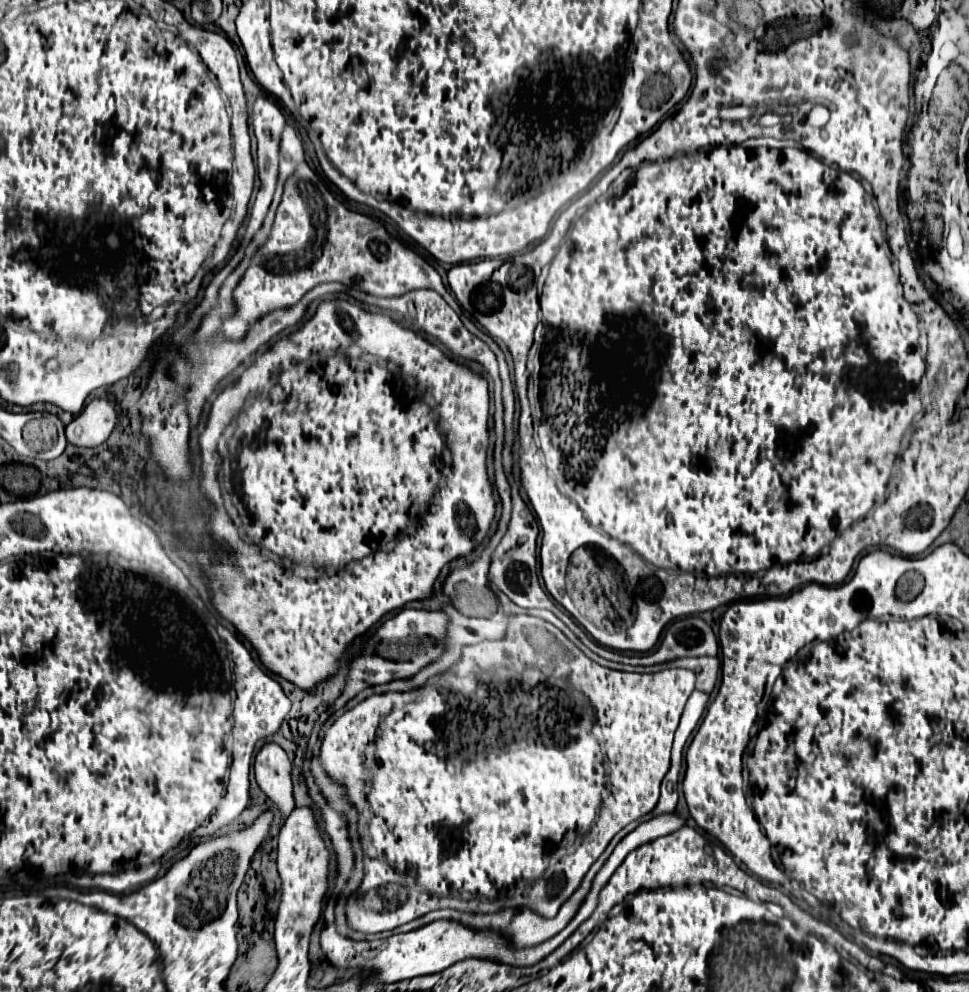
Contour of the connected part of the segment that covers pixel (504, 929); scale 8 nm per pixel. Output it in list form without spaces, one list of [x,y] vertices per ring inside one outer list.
[[[587,872],[587,876],[583,878],[579,890],[561,906],[559,914],[557,914],[555,918],[551,918],[551,920],[545,920],[545,918],[533,914],[533,912],[527,910],[527,908],[521,908],[521,910],[501,910],[499,914],[463,914],[463,912],[457,912],[457,910],[437,910],[437,912],[425,914],[423,918],[419,918],[419,920],[415,920],[415,922],[409,922],[409,924],[405,924],[405,926],[401,926],[401,928],[385,931],[383,934],[379,934],[379,938],[387,938],[387,936],[394,934],[411,932],[411,930],[417,930],[417,928],[425,926],[425,924],[431,922],[431,920],[441,920],[441,918],[445,918],[445,920],[461,922],[461,924],[465,924],[467,928],[473,928],[473,930],[481,930],[481,932],[499,932],[501,936],[505,936],[505,940],[509,940],[509,946],[511,946],[513,950],[533,948],[533,946],[537,946],[537,944],[541,944],[541,942],[553,938],[555,934],[559,934],[559,932],[569,924],[569,920],[571,920],[571,918],[575,916],[575,912],[579,910],[583,898],[587,896],[587,892],[589,892],[589,888],[591,888],[591,882],[593,882],[593,872]]]

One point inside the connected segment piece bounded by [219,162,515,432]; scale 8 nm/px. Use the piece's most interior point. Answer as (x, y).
(315, 239)

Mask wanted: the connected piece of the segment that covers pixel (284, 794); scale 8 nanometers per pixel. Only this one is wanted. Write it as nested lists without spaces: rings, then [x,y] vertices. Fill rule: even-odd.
[[[265,744],[255,756],[255,778],[265,796],[279,810],[279,828],[283,828],[285,818],[295,810],[293,790],[291,790],[291,762],[285,750],[277,744]]]

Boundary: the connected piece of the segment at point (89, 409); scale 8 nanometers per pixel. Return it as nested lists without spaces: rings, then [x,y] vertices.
[[[93,400],[65,428],[67,442],[79,448],[99,446],[109,438],[115,422],[117,422],[117,414],[107,400]]]

